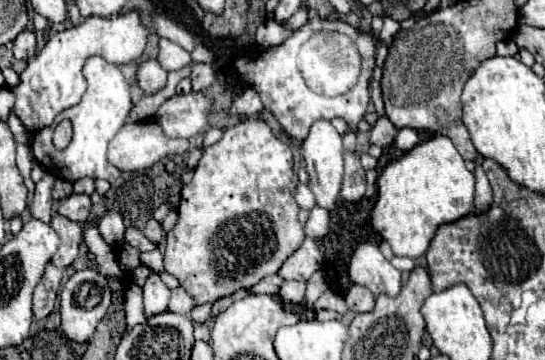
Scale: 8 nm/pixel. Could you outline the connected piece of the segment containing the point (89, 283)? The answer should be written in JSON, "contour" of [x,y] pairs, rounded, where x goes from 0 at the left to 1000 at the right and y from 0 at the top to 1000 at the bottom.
{"contour":[[[171,744],[141,750],[112,811],[112,911],[134,950],[163,950],[171,939],[171,922],[185,883],[196,872],[196,856],[204,844],[204,800],[196,789],[196,772],[185,767]]]}

